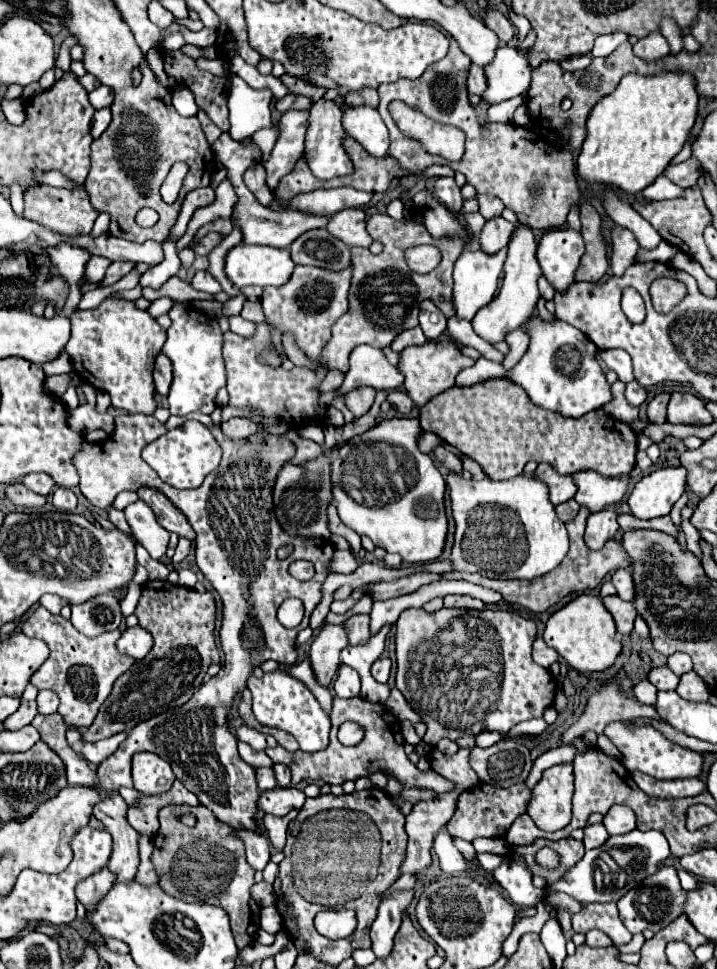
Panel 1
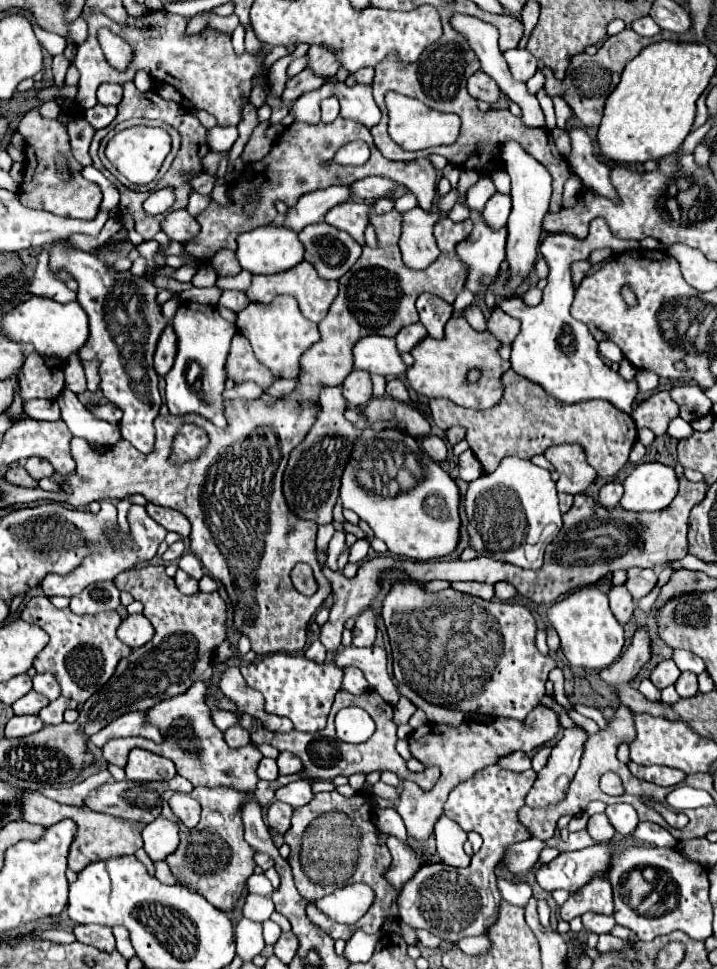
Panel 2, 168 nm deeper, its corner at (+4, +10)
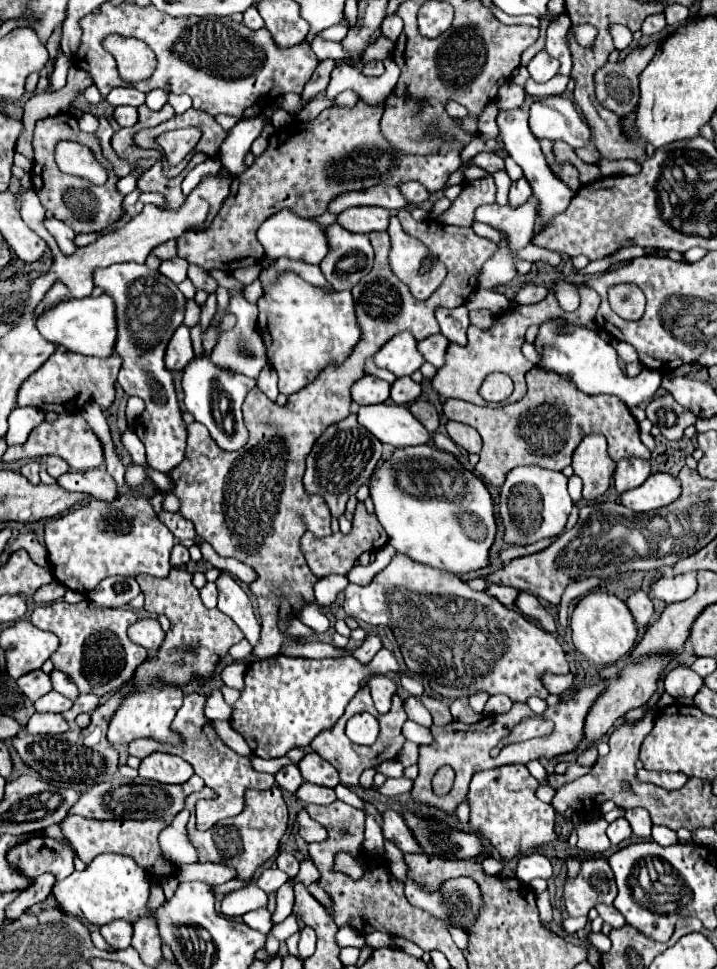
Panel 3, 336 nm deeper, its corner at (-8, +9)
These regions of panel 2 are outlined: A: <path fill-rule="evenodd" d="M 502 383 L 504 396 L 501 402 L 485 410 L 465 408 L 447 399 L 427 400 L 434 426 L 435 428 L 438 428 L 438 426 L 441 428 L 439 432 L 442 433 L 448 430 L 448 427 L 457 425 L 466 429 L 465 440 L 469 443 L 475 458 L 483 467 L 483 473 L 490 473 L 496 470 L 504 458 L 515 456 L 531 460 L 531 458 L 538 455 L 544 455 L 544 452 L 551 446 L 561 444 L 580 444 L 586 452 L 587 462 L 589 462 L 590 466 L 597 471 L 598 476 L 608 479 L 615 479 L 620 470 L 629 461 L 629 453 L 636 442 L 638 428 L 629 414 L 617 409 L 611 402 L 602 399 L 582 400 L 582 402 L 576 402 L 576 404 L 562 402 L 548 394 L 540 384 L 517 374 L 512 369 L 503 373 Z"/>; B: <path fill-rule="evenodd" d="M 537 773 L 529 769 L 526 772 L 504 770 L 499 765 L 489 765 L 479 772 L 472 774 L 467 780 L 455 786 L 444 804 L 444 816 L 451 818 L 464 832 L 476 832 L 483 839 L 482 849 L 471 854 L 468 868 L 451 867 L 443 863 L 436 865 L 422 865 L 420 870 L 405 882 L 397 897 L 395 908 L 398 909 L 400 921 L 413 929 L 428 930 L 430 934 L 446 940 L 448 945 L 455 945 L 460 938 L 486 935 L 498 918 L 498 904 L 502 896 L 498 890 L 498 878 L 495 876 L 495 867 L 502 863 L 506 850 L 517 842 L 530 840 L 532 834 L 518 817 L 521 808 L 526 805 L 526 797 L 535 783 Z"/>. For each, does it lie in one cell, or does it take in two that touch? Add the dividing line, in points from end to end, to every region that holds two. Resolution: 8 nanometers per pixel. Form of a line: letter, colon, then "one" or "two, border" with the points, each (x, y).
A: one
B: one

